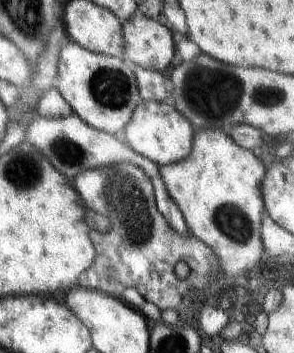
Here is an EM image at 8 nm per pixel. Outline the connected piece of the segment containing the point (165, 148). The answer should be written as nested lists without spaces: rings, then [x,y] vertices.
[[[142,100],[133,111],[131,120],[126,124],[122,134],[124,134],[124,141],[134,151],[158,166],[167,166],[187,159],[190,155],[194,129],[171,101]]]

